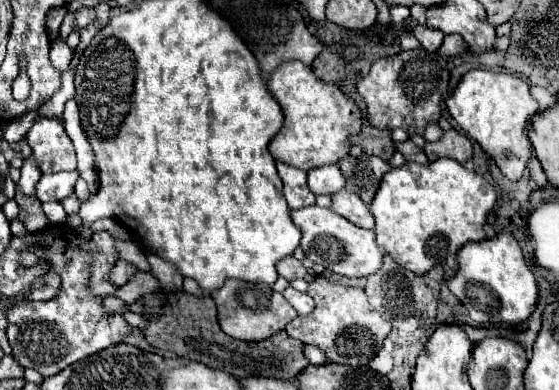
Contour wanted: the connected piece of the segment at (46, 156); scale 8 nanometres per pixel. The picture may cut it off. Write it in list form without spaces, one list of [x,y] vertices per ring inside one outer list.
[[[38,118],[26,140],[42,174],[76,170],[76,154],[60,118]]]

